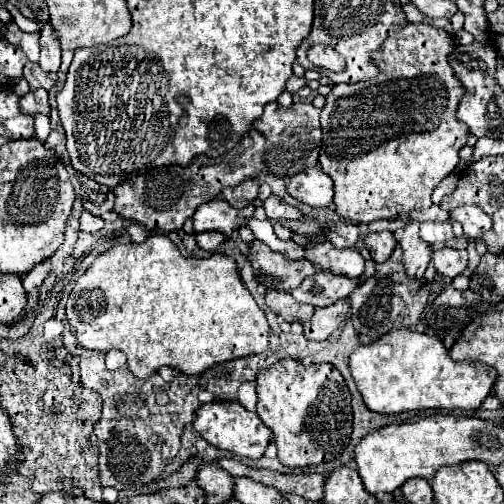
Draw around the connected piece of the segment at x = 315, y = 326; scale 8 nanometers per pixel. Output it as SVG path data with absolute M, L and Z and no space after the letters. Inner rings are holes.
M340 299L334 305L316 309L314 317L308 323L304 323L304 337L310 339L310 341L328 339L328 335L334 329L338 329L338 325L346 319L348 311L350 311L350 303L346 299Z

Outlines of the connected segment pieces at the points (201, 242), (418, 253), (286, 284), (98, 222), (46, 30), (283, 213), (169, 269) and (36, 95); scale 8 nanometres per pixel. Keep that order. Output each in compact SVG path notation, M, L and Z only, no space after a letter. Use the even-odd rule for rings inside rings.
M206 231L206 233L196 233L196 241L198 247L206 249L206 251L214 251L220 243L224 243L224 235L218 231Z
M410 221L406 225L406 229L402 231L400 247L404 251L402 263L406 267L406 273L410 277L422 279L428 263L432 261L432 249L430 249L430 245L426 241L420 239L420 235L418 235L418 223L416 221Z
M256 241L250 247L248 261L254 267L256 281L262 283L266 289L290 291L290 289L296 289L306 277L316 273L314 265L310 261L306 261L306 259L292 261L280 253L274 253L262 241Z
M86 210L82 212L79 223L81 231L88 233L97 232L104 225L104 221L101 218L88 213Z
M46 23L40 31L39 65L46 72L58 72L62 61L62 49L58 43L58 35L50 23Z
M270 195L266 201L264 201L264 209L266 209L266 215L268 219L280 219L280 221L288 221L288 219L302 219L300 211L286 205L280 197L276 195Z
M152 235L140 245L116 245L96 257L76 281L66 305L68 323L80 345L102 353L120 349L128 359L132 375L138 379L148 379L160 367L198 375L216 363L262 353L268 347L270 325L264 311L240 281L236 261L222 253L214 253L206 259L184 257L166 235Z
M30 91L26 97L20 99L22 113L26 115L46 115L50 117L50 103L48 103L48 93L46 91Z

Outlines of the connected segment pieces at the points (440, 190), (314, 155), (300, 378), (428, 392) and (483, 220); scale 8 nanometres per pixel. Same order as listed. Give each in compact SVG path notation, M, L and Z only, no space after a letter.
M452 173L450 177L446 177L446 179L442 179L442 183L434 189L434 193L432 193L432 203L440 203L442 201L442 197L446 197L446 195L450 195L454 189L456 189L456 183L458 183L458 175L456 173Z
M276 101L264 107L264 115L258 121L254 121L254 129L258 129L266 137L268 173L286 179L286 175L302 171L302 167L314 167L318 163L318 153L322 145L322 129L318 117L320 109L316 109L308 101L298 101L288 109L284 109Z
M282 359L270 369L258 373L258 417L272 431L274 443L278 447L278 459L286 467L310 467L336 459L348 445L352 433L352 407L350 391L344 377L330 363L318 363L302 367L296 359Z
M412 329L390 331L370 345L360 345L350 353L348 367L364 405L382 415L416 409L478 409L496 379L496 371L480 361L454 363L442 341Z
M474 205L454 209L450 213L450 219L462 223L464 235L470 239L480 239L492 227L492 219L480 207L474 207Z

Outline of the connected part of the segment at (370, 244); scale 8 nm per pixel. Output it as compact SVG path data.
M390 231L368 233L368 235L364 237L364 243L366 243L366 249L370 251L370 255L372 255L372 259L374 259L376 263L388 261L390 255L392 255L392 251L394 251L394 247L398 245L394 233L390 233Z

